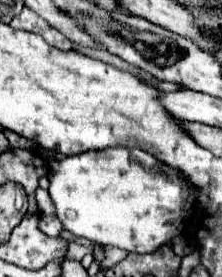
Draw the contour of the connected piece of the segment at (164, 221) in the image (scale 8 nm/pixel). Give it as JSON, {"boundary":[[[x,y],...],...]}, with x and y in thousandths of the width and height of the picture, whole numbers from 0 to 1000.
{"boundary":[[[486,534],[477,549],[369,549],[306,563],[225,599],[225,708],[252,736],[261,794],[342,852],[396,859],[459,888],[523,888],[577,910],[667,917],[757,881],[829,838],[829,809],[892,736],[892,693],[865,657],[793,628],[766,643],[721,614],[721,578],[622,534]]]}

